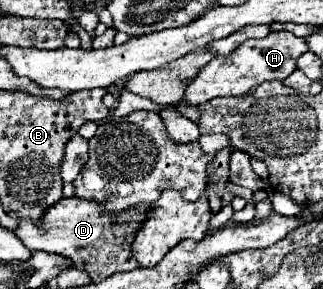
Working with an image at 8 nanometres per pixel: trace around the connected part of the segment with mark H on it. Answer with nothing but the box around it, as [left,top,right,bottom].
[181,32,307,106]

